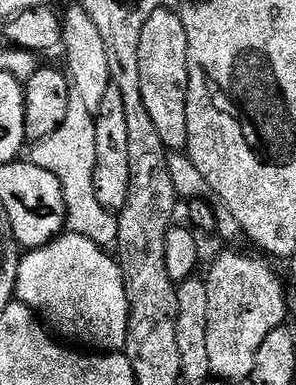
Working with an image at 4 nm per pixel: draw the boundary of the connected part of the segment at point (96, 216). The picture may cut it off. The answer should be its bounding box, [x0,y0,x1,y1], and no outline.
[30,93,118,248]

